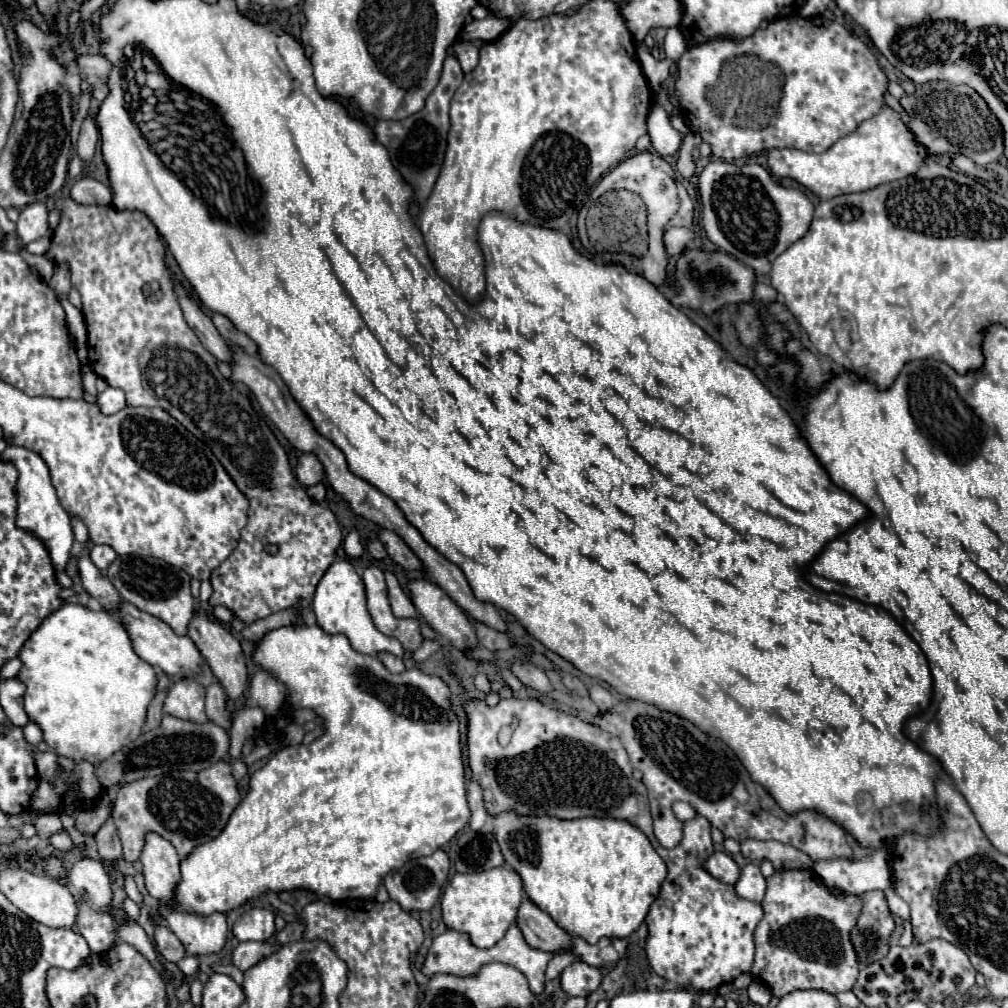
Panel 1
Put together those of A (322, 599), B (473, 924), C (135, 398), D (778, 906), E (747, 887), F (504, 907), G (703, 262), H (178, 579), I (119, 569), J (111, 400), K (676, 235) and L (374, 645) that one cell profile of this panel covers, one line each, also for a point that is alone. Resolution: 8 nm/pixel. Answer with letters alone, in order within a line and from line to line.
A L
B F
C
D
E
G
H I
J
K

